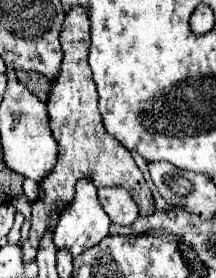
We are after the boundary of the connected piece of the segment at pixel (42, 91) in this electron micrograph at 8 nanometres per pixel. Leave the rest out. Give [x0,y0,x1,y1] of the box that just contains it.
[17,71,51,101]

